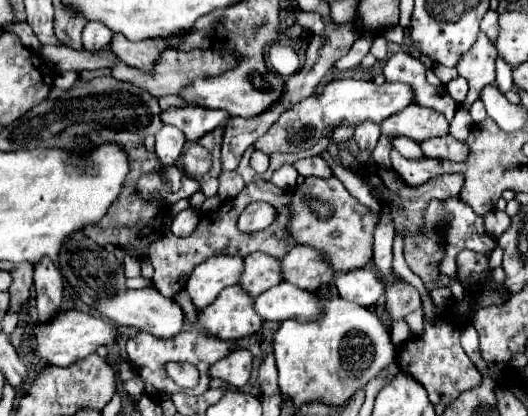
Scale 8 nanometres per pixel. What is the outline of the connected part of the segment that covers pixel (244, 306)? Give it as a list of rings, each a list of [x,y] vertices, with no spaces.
[[[238,286],[224,288],[208,308],[198,310],[198,324],[210,336],[222,340],[244,338],[262,328],[262,320],[252,308],[252,298]]]

